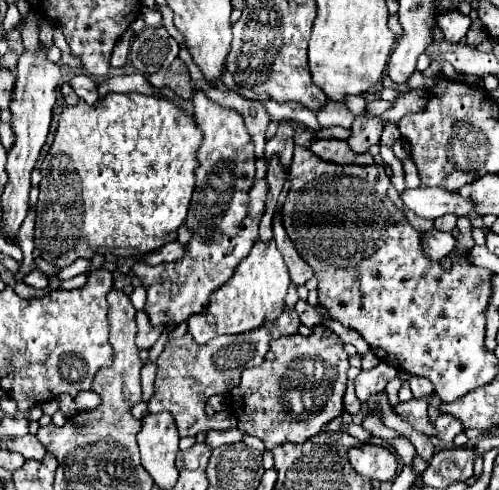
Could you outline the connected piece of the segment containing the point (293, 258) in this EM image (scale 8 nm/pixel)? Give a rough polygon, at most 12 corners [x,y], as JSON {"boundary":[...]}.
{"boundary":[[280,213],[274,215],[274,241],[288,265],[290,281],[304,283],[314,275],[288,239]]}

